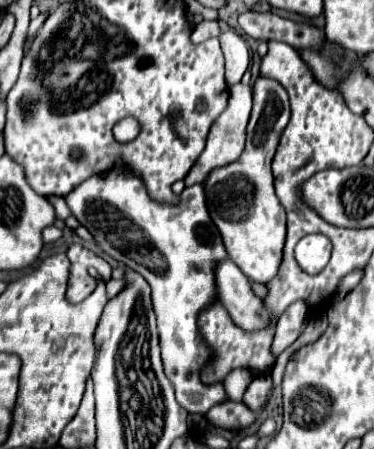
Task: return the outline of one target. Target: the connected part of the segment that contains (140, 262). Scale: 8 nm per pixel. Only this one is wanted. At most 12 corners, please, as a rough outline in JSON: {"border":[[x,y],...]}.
{"border":[[122,165],[66,195],[96,245],[146,277],[176,401],[206,415],[196,317],[226,249],[202,185],[178,205]]}

